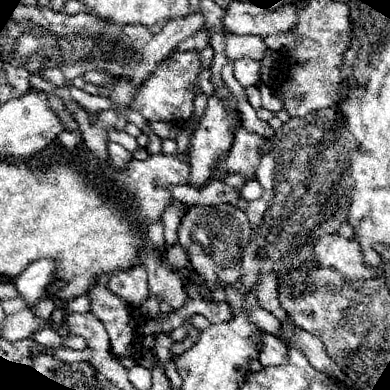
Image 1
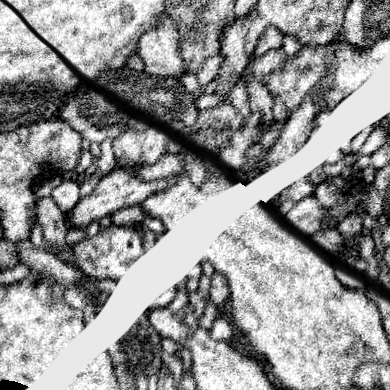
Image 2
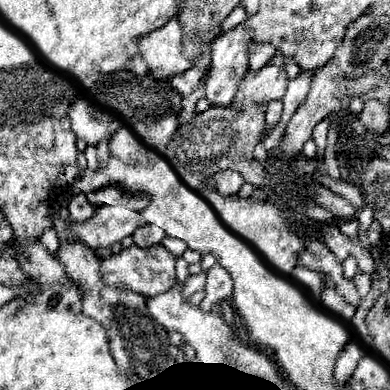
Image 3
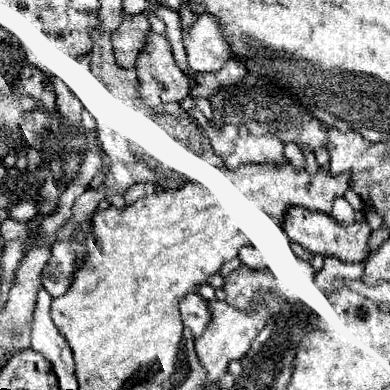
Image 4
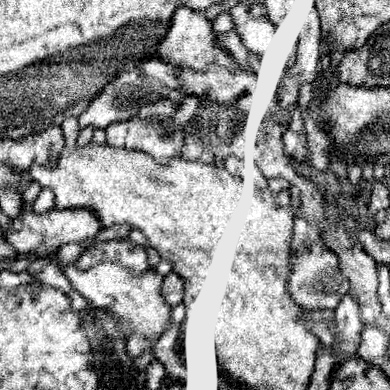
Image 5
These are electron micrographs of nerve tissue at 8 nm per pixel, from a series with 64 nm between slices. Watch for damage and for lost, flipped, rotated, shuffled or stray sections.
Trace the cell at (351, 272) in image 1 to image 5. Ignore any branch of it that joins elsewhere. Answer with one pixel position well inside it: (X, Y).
(182, 48)

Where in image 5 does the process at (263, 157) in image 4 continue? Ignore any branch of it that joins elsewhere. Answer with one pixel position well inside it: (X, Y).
(161, 138)

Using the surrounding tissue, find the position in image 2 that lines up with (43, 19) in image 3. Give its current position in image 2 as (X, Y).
(59, 11)

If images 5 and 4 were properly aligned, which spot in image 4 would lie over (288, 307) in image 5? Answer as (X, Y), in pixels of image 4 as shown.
(101, 300)

